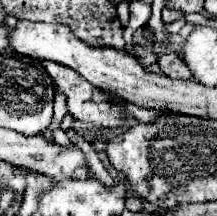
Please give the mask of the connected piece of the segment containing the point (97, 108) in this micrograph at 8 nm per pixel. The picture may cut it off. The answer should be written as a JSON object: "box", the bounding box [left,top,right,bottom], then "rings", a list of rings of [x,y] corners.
{"box":[41,60,125,128],"rings":[[[43,60],[41,64],[55,82],[55,86],[67,96],[67,110],[75,118],[81,118],[85,122],[91,122],[93,126],[103,128],[123,126],[125,110],[111,106],[107,92],[95,88],[69,66],[61,66],[51,60]]]}

